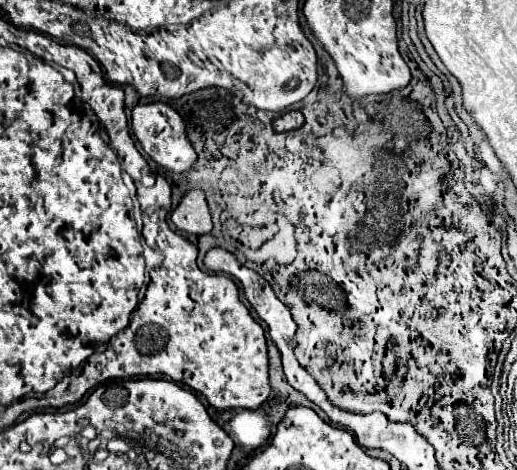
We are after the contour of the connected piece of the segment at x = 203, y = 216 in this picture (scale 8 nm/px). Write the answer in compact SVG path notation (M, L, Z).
M190 189L182 195L178 207L170 213L170 221L186 233L204 235L212 231L210 209L200 189Z

